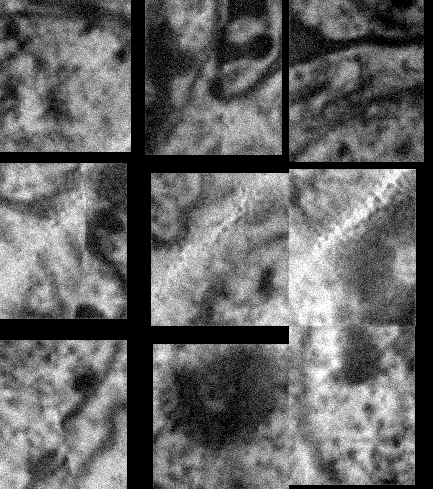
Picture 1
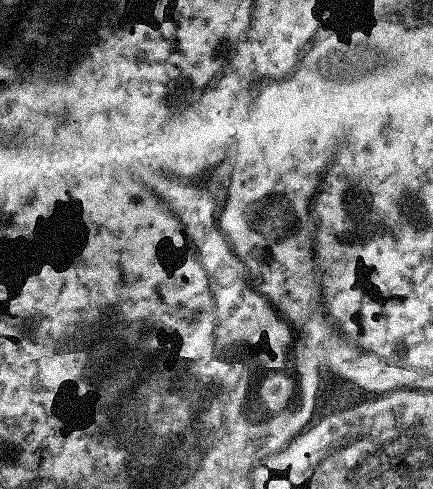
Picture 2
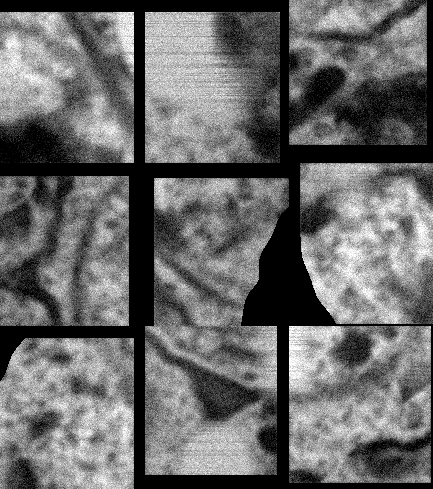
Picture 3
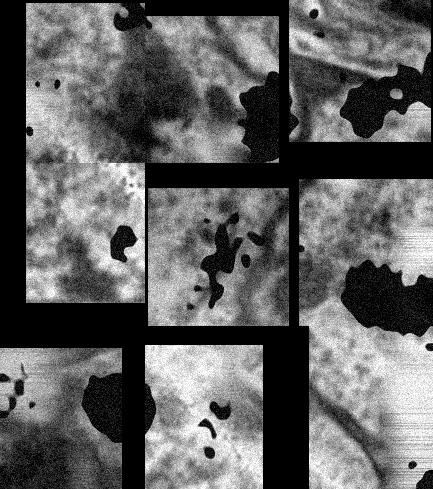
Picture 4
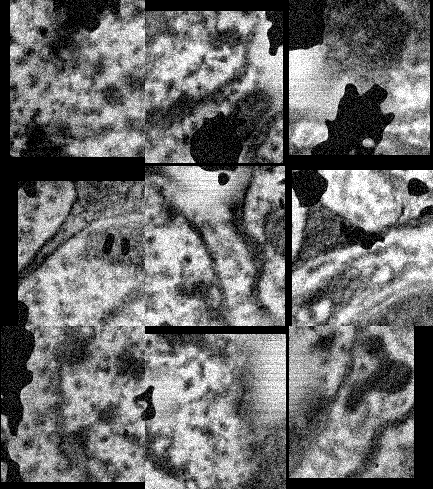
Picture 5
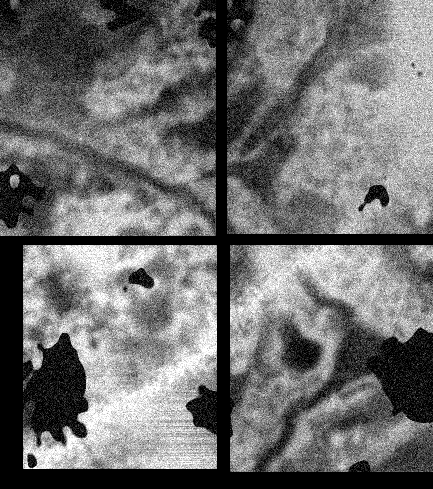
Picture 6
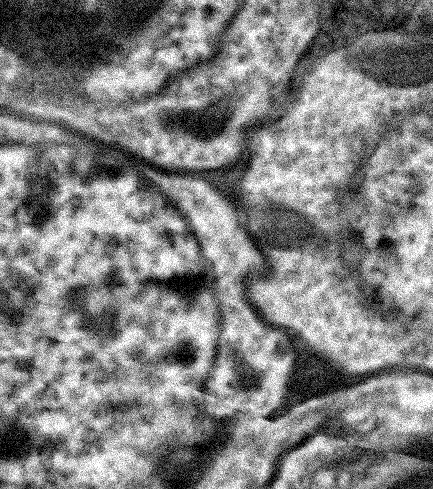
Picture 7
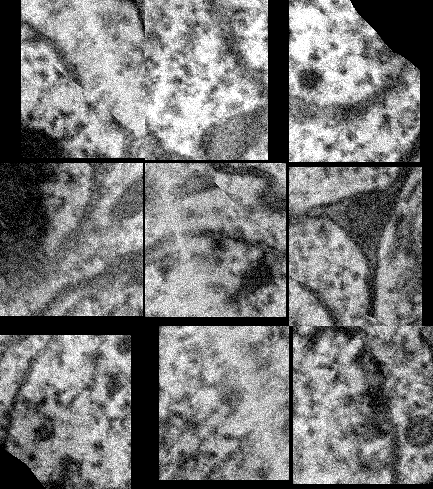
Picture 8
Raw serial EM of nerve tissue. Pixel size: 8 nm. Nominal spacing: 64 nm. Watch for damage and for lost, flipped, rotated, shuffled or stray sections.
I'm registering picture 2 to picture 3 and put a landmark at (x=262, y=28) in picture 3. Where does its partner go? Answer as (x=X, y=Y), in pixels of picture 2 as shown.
(x=141, y=405)

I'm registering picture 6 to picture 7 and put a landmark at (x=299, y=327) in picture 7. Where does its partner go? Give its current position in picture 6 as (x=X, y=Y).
(x=353, y=302)

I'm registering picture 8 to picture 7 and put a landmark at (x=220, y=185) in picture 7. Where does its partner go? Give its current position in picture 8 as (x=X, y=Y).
(x=203, y=186)

